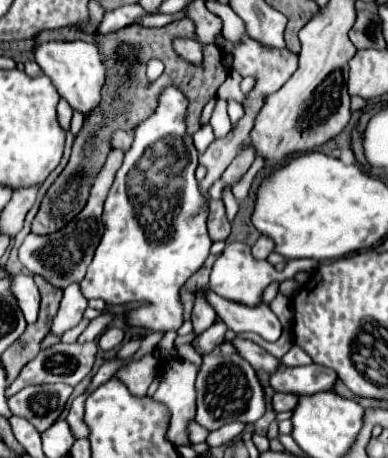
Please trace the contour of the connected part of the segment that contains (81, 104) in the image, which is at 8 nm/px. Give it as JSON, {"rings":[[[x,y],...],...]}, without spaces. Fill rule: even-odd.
{"rings":[[[51,40],[35,46],[33,54],[35,54],[35,62],[53,80],[59,94],[71,104],[71,108],[77,108],[83,114],[89,114],[99,104],[99,92],[105,82],[105,66],[101,62],[101,56],[95,44],[83,42],[83,40],[73,40],[73,42]]]}

